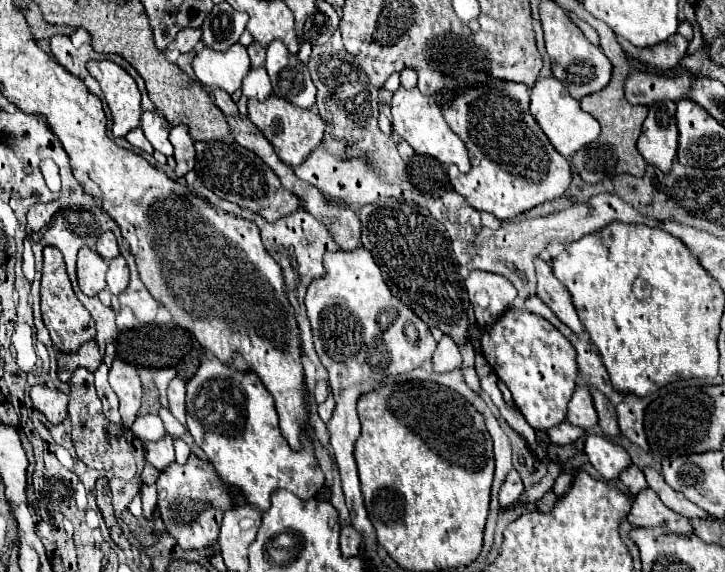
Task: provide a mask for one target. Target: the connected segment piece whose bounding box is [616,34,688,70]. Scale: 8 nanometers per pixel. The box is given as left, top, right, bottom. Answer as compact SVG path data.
M674 34L666 42L656 44L652 48L636 48L628 40L624 40L622 36L616 36L616 40L630 58L642 62L644 66L652 66L652 68L658 68L658 70L676 68L680 64L682 54L686 52L686 46L688 46L688 42L682 40L680 34Z

